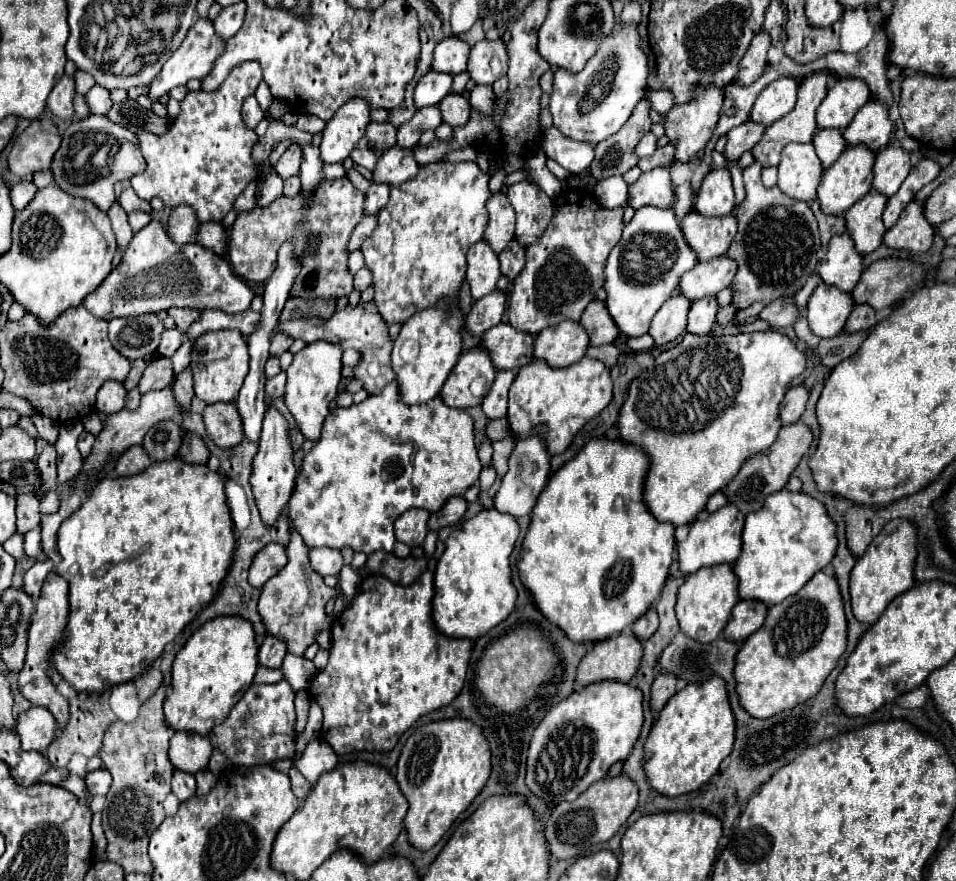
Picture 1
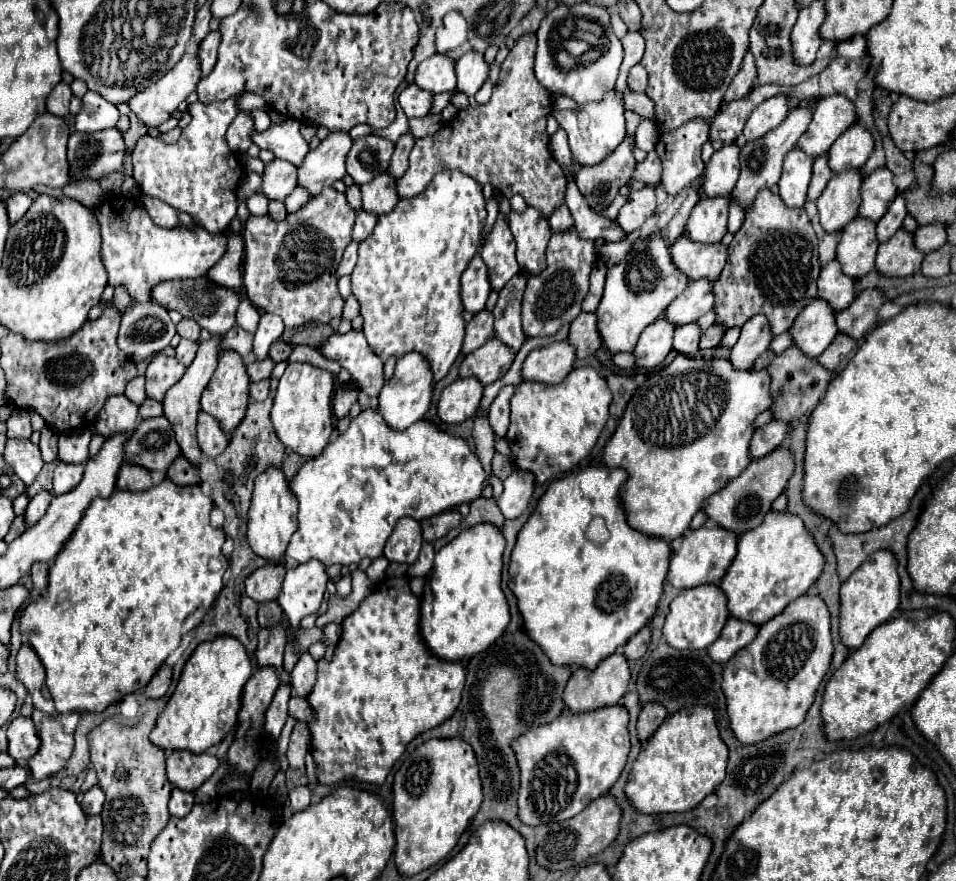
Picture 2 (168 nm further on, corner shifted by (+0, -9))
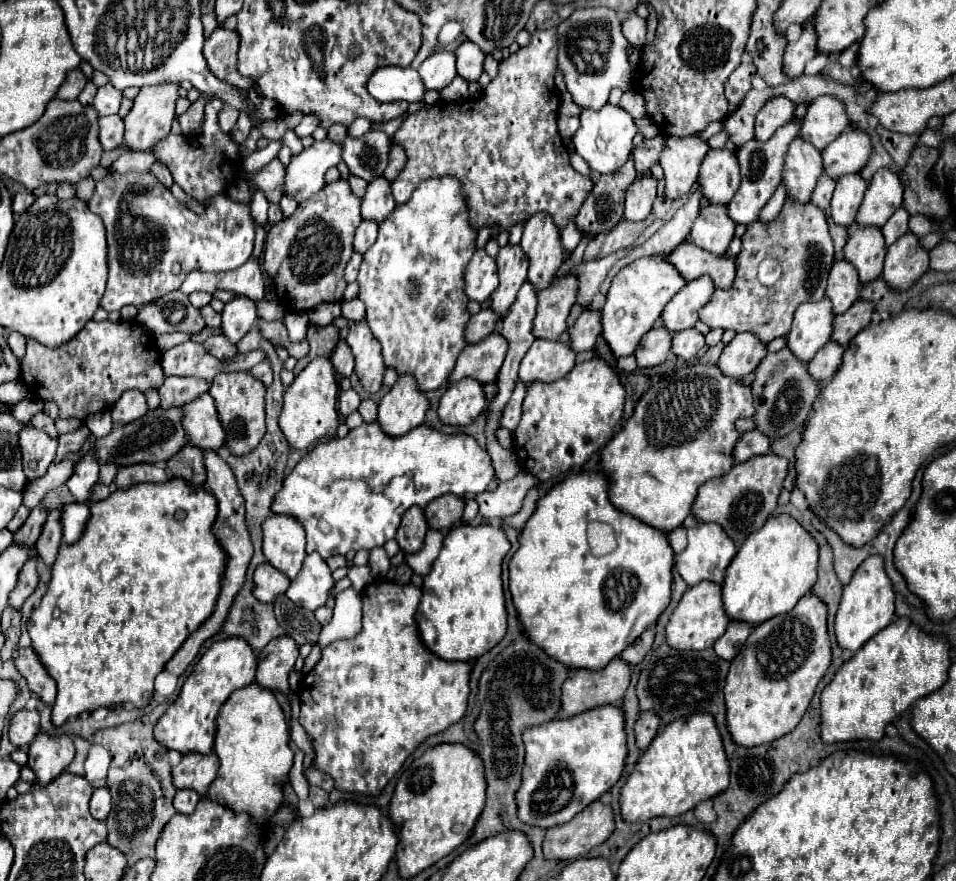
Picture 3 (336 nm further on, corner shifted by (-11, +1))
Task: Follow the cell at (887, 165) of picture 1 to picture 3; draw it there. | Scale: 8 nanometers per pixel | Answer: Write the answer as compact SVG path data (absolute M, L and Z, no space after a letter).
M880 168L868 184L856 222L862 226L872 224L882 228L900 204L902 204L900 176L892 168Z

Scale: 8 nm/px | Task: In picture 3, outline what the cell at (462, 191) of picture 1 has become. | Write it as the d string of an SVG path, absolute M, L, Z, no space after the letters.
M442 176L442 178L430 178L430 180L424 180L418 190L412 194L412 198L404 204L398 204L392 214L388 214L388 218L384 222L380 222L380 234L378 234L378 240L372 244L372 248L366 250L364 254L364 262L360 266L360 274L358 274L358 284L360 284L360 294L358 298L366 304L366 322L370 326L370 330L374 332L374 336L378 338L378 342L382 344L382 354L384 354L384 362L386 366L392 366L396 368L398 374L412 374L416 376L418 380L418 386L420 390L428 392L428 390L436 390L440 388L442 384L448 382L448 376L450 372L454 370L456 366L456 358L460 356L460 352L468 346L466 338L464 338L464 330L466 330L466 324L470 320L470 312L466 308L468 304L468 296L464 294L464 270L472 258L472 254L476 252L476 236L478 236L478 230L470 224L470 214L468 214L468 208L466 208L466 198L464 198L464 192L462 192L462 186L460 186L460 180L458 178L452 178L452 176Z

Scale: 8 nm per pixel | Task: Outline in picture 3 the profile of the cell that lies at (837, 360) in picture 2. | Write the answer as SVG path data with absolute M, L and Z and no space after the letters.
M830 340L808 364L808 370L810 374L820 380L820 384L828 384L832 380L832 376L836 374L836 370L840 368L840 362L842 362L842 356L844 356L844 350L840 344L836 344L834 340Z

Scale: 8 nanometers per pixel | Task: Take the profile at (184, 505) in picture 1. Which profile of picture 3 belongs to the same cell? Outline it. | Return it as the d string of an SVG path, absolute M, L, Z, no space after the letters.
M172 478L164 484L136 484L126 490L116 490L108 498L92 504L92 522L88 522L84 536L76 544L62 544L58 552L58 560L52 566L52 580L42 596L42 602L38 608L32 610L28 620L28 632L32 638L32 648L38 652L42 664L48 668L50 676L58 684L58 696L52 710L52 722L60 726L70 716L78 716L82 712L92 712L98 706L112 708L120 704L134 704L136 708L146 708L154 694L154 678L164 670L164 664L176 654L176 650L182 646L182 642L212 614L216 606L216 598L220 594L220 582L222 582L226 565L226 554L216 538L212 538L212 518L216 518L216 500L208 490L198 486L188 486L184 478Z

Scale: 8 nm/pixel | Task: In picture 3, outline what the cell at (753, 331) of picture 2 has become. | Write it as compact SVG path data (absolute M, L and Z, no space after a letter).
M736 334L736 338L722 350L718 368L728 376L744 378L746 374L756 370L766 354L766 346L760 346L760 342L752 338L752 334Z

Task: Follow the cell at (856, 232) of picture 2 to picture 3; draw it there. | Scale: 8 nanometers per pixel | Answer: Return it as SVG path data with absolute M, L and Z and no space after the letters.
M858 226L848 236L844 246L844 258L852 262L860 274L860 282L872 282L882 274L882 262L886 256L886 244L880 228Z

